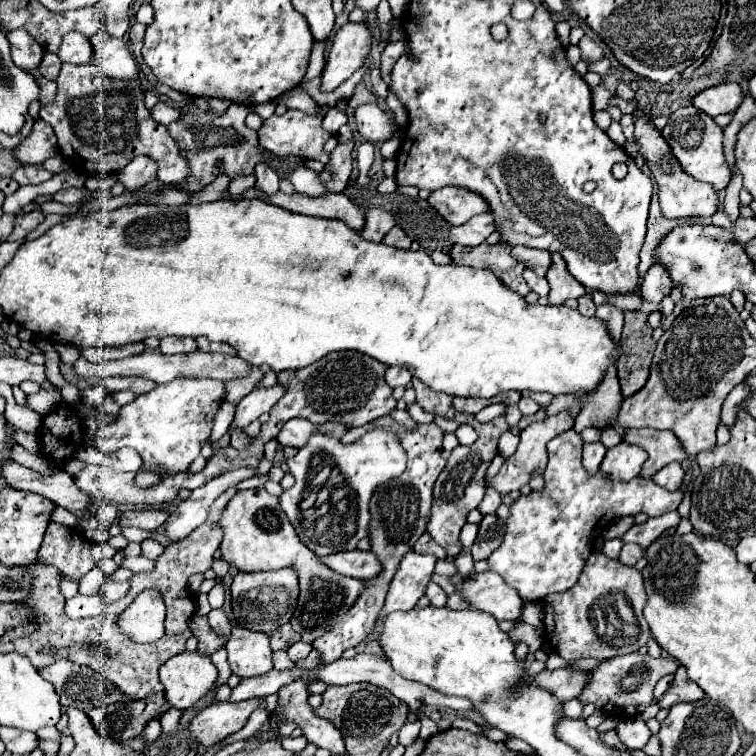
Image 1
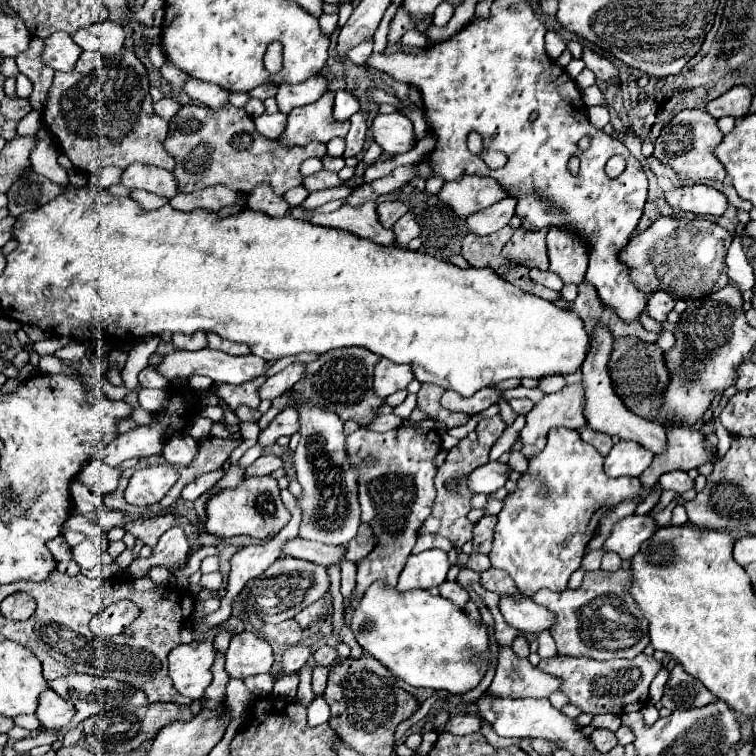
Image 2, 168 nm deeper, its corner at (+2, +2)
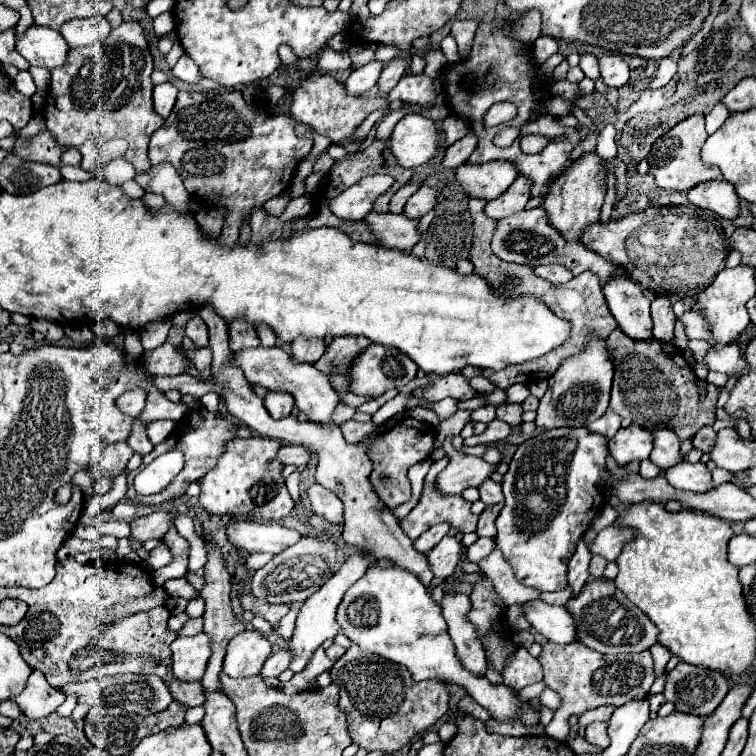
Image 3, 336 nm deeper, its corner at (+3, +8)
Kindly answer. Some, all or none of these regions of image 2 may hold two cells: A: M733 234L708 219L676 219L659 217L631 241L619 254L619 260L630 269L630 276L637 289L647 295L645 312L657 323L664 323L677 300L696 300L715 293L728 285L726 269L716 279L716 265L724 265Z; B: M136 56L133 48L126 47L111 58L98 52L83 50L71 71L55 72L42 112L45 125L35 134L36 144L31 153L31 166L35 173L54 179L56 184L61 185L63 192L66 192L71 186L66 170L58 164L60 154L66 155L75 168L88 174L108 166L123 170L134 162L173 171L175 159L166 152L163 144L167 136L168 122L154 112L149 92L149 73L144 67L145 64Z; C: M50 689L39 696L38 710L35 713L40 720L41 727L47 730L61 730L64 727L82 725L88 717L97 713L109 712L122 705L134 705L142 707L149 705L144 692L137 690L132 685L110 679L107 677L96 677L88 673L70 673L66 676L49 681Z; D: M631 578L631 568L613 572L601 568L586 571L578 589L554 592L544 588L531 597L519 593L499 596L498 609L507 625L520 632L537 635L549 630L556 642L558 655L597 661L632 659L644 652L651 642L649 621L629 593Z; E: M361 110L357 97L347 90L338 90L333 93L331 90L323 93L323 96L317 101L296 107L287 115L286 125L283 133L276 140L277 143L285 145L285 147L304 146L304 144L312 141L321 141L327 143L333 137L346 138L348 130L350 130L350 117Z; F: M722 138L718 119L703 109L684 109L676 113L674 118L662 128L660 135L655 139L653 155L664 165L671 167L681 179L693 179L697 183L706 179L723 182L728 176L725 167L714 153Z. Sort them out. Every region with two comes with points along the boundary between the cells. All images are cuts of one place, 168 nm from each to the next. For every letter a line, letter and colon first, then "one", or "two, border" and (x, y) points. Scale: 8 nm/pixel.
A: two, border (647, 295), (654, 291), (662, 290), (668, 292), (675, 299)
B: two, border (44, 127), (60, 143), (59, 146), (62, 153)
C: two, border (50, 688), (74, 707), (73, 722)
D: two, border (530, 597), (553, 614), (554, 620), (549, 629)
E: two, border (334, 93), (332, 116), (336, 120), (348, 120)
F: one

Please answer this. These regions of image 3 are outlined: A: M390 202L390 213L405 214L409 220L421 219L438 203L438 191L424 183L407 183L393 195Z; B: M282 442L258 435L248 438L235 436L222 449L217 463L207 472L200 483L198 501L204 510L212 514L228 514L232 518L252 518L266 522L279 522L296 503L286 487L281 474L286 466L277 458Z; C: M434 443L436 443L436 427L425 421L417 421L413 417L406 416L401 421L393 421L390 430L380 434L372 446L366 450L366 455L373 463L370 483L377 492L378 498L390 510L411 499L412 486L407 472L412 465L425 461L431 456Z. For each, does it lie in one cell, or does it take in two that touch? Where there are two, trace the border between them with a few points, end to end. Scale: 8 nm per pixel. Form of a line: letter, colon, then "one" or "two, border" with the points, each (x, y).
A: two, border (421, 184), (404, 204), (404, 213)
B: one
C: one

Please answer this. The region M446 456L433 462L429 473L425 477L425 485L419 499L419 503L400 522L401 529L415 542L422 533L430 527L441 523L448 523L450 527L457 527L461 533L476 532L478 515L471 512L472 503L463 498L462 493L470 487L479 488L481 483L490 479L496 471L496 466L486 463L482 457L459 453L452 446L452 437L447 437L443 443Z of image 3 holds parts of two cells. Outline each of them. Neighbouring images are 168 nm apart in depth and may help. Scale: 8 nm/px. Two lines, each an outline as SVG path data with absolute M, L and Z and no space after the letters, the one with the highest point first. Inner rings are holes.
M452 437L445 439L443 448L450 461L435 479L434 486L441 494L462 495L465 489L479 488L481 483L490 479L491 474L496 471L496 466L486 463L482 457L455 450Z
M445 456L443 459L433 462L429 473L427 473L425 477L425 485L422 489L423 492L421 493L419 503L417 503L407 517L400 522L401 529L403 529L403 532L405 532L413 542L415 542L422 533L428 531L430 527L441 523L448 523L450 527L457 527L461 533L465 534L472 531L476 532L477 530L478 515L474 515L473 512L471 512L472 503L469 503L462 495L441 494L434 486L437 475L447 467L449 461L448 456Z

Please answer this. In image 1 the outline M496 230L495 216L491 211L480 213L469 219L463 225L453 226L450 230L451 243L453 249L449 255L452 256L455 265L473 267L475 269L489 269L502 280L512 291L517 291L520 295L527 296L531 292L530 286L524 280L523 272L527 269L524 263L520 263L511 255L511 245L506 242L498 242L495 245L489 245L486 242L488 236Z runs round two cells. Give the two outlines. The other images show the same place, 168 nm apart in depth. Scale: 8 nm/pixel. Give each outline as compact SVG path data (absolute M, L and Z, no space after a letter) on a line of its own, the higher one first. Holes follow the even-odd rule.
M491 211L480 213L463 225L453 226L450 230L451 243L475 246L485 243L488 236L496 230L495 216Z
M500 241L495 245L485 242L475 246L453 244L449 255L455 265L489 269L506 287L520 295L527 296L531 292L523 277L527 267L512 257L511 245L506 242Z

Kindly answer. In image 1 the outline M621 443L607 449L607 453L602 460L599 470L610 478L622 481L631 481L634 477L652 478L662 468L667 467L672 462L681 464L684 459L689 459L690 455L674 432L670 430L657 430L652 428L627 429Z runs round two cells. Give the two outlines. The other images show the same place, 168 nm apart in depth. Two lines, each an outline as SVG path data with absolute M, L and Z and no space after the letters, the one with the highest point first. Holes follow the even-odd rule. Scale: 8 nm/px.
M652 428L627 429L622 438L628 443L643 447L648 460L642 466L640 477L652 478L662 468L672 462L681 464L690 455L674 432L670 430L657 430Z
M622 440L614 447L607 449L599 470L610 478L622 481L631 481L641 473L648 454L643 447Z

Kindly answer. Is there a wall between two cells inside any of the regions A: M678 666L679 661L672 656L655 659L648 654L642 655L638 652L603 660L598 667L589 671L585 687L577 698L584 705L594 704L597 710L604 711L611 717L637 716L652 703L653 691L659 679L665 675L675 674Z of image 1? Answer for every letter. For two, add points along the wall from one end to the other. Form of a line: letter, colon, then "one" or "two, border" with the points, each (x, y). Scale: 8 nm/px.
A: one

